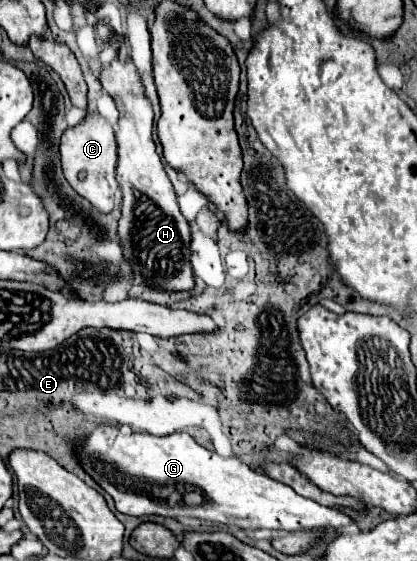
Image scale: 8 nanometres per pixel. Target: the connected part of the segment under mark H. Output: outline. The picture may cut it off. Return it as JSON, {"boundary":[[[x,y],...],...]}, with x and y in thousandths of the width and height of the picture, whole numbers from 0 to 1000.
{"boundary":[[[271,107],[242,135],[247,157],[276,175],[285,196],[285,292],[281,324],[295,349],[285,389],[285,431],[295,456],[314,467],[319,488],[343,496],[357,513],[448,520],[468,513],[458,478],[458,403],[434,381],[415,328],[386,292],[367,253],[367,196],[343,168],[324,114],[314,107]]]}

